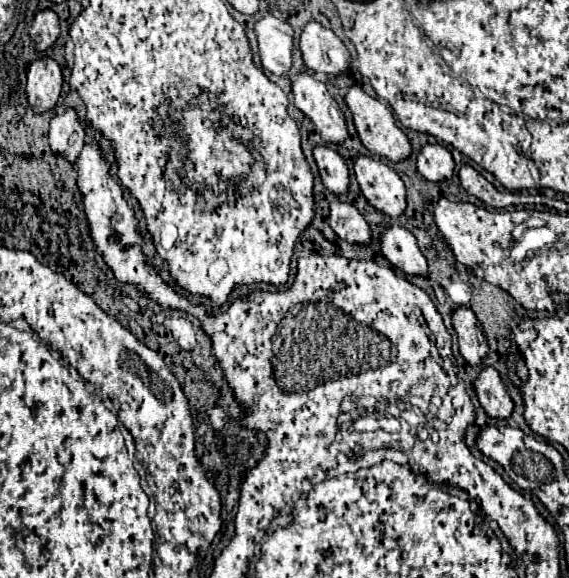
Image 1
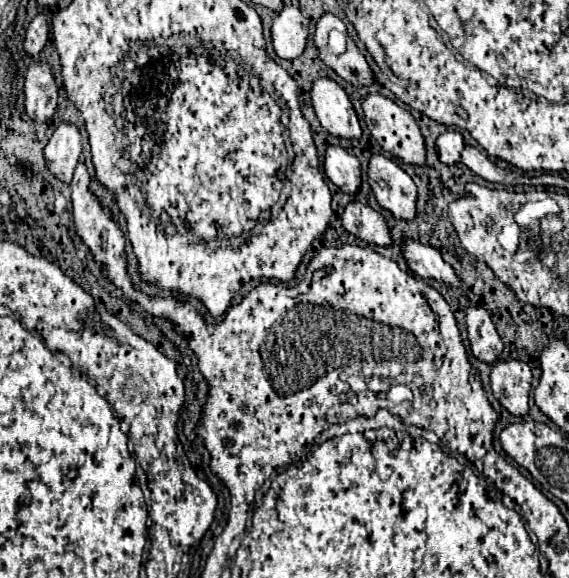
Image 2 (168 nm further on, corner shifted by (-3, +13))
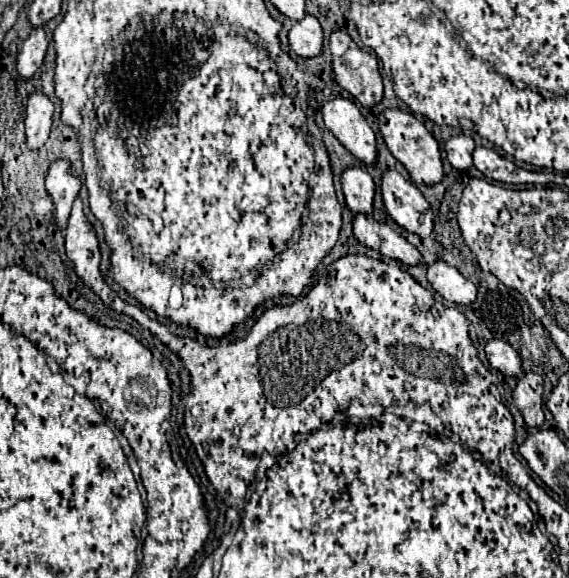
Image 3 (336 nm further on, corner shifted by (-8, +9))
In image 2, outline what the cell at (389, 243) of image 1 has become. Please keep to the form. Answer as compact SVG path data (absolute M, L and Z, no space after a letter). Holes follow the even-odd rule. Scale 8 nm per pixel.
M404 239L404 259L408 267L424 279L434 279L438 283L442 281L442 285L448 285L448 287L462 287L462 281L458 279L452 265L448 265L442 259L440 251L430 245Z

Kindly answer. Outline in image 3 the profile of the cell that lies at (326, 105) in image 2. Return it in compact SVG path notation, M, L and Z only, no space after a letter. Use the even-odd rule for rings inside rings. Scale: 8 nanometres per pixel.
M335 97L329 99L323 107L325 127L361 161L373 163L377 157L375 133L357 109L357 105L349 99Z

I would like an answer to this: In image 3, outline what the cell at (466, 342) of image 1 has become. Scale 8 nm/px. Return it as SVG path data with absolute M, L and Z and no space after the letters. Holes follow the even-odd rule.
M491 339L485 345L487 361L493 369L501 371L503 375L517 375L521 371L519 353L503 339Z

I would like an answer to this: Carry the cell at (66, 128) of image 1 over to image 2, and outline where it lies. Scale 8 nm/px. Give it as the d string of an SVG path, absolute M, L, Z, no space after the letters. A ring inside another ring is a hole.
M60 123L44 149L46 167L56 175L56 179L70 183L80 153L82 153L82 143L78 127L72 123Z

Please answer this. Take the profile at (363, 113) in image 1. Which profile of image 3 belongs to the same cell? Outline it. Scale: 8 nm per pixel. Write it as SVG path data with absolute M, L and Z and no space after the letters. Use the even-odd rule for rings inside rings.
M385 109L385 111L381 111L379 113L379 131L381 131L381 135L383 135L389 151L393 153L393 157L399 163L403 163L403 167L407 169L409 177L415 183L433 185L433 183L439 183L443 179L439 145L433 139L433 135L425 129L425 125L415 119L413 113L401 111L401 109Z

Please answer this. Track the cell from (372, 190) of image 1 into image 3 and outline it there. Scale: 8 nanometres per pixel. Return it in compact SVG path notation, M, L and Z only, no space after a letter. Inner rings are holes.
M387 169L381 177L381 195L383 195L383 203L385 203L385 209L387 209L389 217L399 227L403 227L405 231L417 233L421 237L431 233L431 229L433 229L433 211L429 211L427 199L423 197L423 193L409 179L405 179L401 173L397 173L393 169Z

